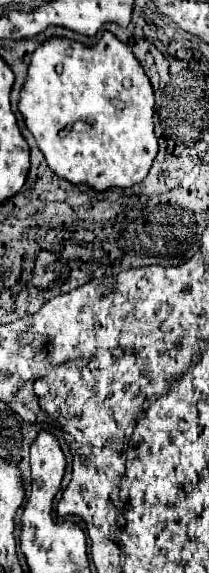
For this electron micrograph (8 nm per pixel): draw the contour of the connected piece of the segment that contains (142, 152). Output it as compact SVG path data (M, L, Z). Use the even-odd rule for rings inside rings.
M103 31L99 43L91 47L65 37L51 37L41 43L31 55L27 81L21 87L19 111L51 171L75 185L85 183L97 191L133 187L145 179L157 155L157 139L153 133L153 87L131 47L111 31Z

